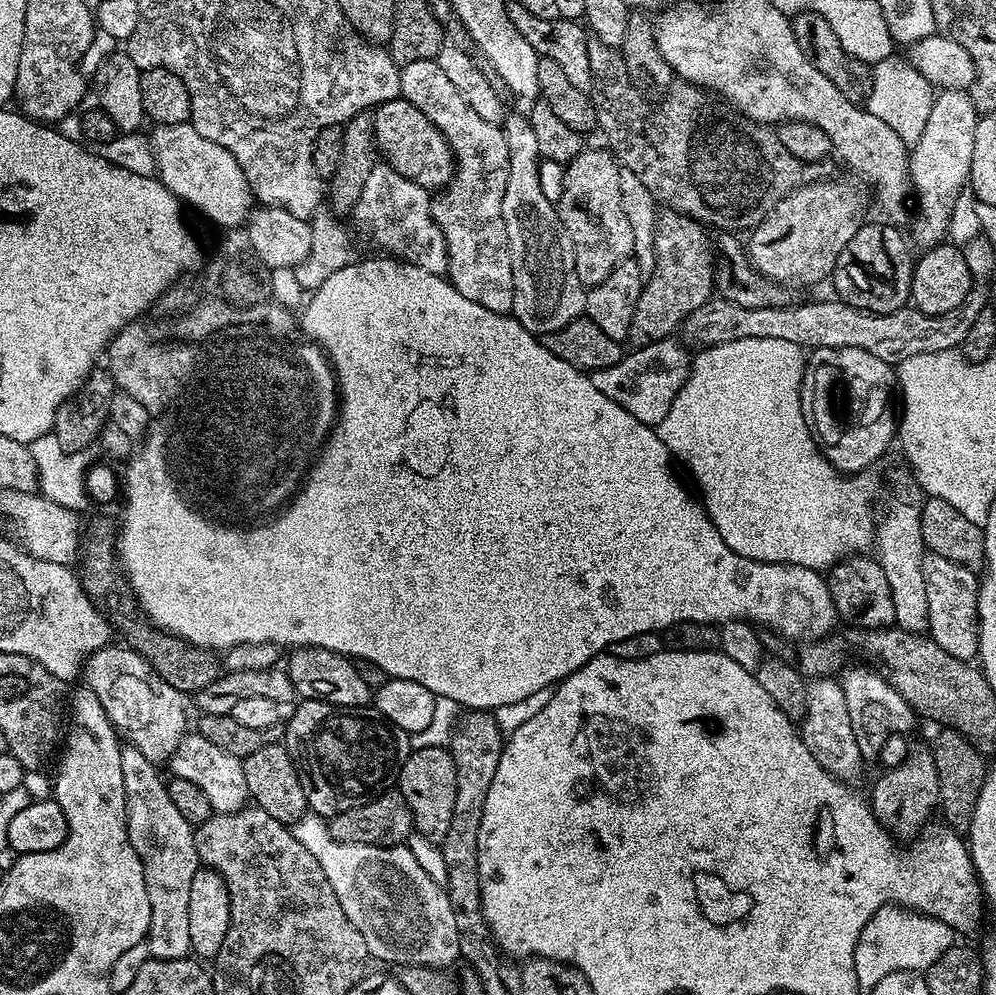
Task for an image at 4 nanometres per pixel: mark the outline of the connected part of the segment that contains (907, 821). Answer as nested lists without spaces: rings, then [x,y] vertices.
[[[931,751],[912,752],[901,764],[882,773],[872,784],[870,803],[876,820],[893,837],[915,837],[933,819],[932,808],[934,812],[940,806],[938,770]]]

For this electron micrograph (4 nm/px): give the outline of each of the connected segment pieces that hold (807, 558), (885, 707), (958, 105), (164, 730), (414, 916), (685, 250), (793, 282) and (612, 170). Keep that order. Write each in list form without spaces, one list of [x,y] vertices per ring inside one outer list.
[[[742,338],[732,340],[728,344],[708,346],[703,349],[700,357],[690,364],[688,380],[678,390],[674,402],[670,406],[670,414],[655,425],[655,430],[662,442],[677,461],[688,467],[688,472],[696,476],[696,484],[700,487],[699,499],[709,518],[714,522],[722,542],[734,550],[734,554],[745,556],[751,560],[761,560],[764,564],[793,564],[803,568],[830,570],[847,556],[864,554],[873,547],[876,535],[877,513],[872,513],[872,503],[876,500],[876,480],[871,471],[855,474],[841,474],[833,468],[832,463],[824,457],[819,444],[812,438],[811,430],[806,426],[806,418],[802,414],[800,401],[800,384],[804,380],[805,353],[794,342],[782,342],[782,338]]]
[[[847,668],[840,681],[843,686],[843,697],[846,699],[846,710],[849,711],[850,726],[857,739],[859,753],[866,762],[876,759],[896,734],[906,734],[914,726],[916,713],[905,699],[877,671],[862,668]]]
[[[941,89],[934,97],[930,115],[922,135],[911,147],[908,159],[909,183],[918,214],[911,239],[919,249],[927,250],[941,243],[948,233],[953,202],[959,199],[961,188],[969,181],[974,154],[974,134],[980,114],[965,89]]]
[[[119,647],[100,648],[88,655],[82,665],[83,683],[94,690],[117,733],[131,747],[142,750],[151,764],[163,765],[163,760],[164,763],[171,761],[189,731],[188,716],[184,713],[185,693],[174,690],[174,686],[157,676],[150,662],[146,662],[146,658],[139,656],[134,649]]]
[[[306,814],[291,825],[294,838],[318,858],[318,866],[326,870],[346,918],[358,926],[366,938],[369,957],[385,960],[391,966],[417,964],[441,970],[461,959],[458,926],[454,926],[454,910],[450,910],[447,891],[422,866],[407,846],[383,848],[369,844],[338,842],[330,834],[328,820]]]
[[[664,210],[656,217],[654,230],[654,270],[647,277],[642,294],[638,298],[638,306],[634,306],[634,322],[630,322],[630,334],[627,343],[633,349],[645,348],[659,340],[669,339],[672,332],[681,327],[691,312],[698,310],[698,306],[710,299],[714,292],[714,248],[710,243],[710,236],[706,233],[705,225],[690,216],[683,216],[680,212]]]
[[[816,180],[813,184],[801,183],[799,188],[786,194],[770,215],[753,227],[756,229],[752,232],[752,241],[746,244],[751,264],[767,280],[796,290],[819,280],[827,281],[836,268],[838,254],[846,250],[846,242],[866,223],[864,211],[868,200],[864,197],[865,189],[856,184]]]
[[[585,147],[584,151],[578,153],[566,165],[562,194],[558,201],[560,221],[566,234],[570,234],[574,246],[578,282],[582,282],[585,289],[598,286],[598,282],[602,282],[602,278],[606,278],[606,274],[610,274],[610,270],[614,270],[614,266],[618,266],[618,262],[629,259],[632,256],[632,247],[634,246],[634,233],[630,231],[630,222],[622,210],[621,165],[611,151],[601,148]]]

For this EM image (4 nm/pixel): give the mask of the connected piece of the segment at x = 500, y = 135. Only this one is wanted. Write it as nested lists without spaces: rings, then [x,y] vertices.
[[[423,60],[422,62],[410,62],[400,69],[400,96],[408,100],[448,140],[452,147],[452,154],[456,158],[456,172],[448,187],[437,191],[432,201],[432,216],[438,222],[442,230],[442,238],[446,238],[446,250],[448,251],[447,279],[470,302],[478,302],[486,306],[486,310],[511,313],[514,302],[514,270],[510,262],[510,246],[506,238],[506,222],[502,218],[502,198],[506,195],[506,178],[510,174],[510,150],[506,150],[506,138],[504,129],[500,124],[486,122],[476,111],[462,98],[462,94],[452,83],[446,74],[442,74],[442,66],[438,66],[435,60]]]

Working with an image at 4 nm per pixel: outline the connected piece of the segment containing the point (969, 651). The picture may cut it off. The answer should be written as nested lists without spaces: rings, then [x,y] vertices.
[[[933,552],[925,555],[922,570],[926,574],[926,598],[930,605],[927,635],[938,642],[946,654],[954,654],[959,660],[975,661],[980,651],[977,573],[957,560],[942,558],[942,554]]]

